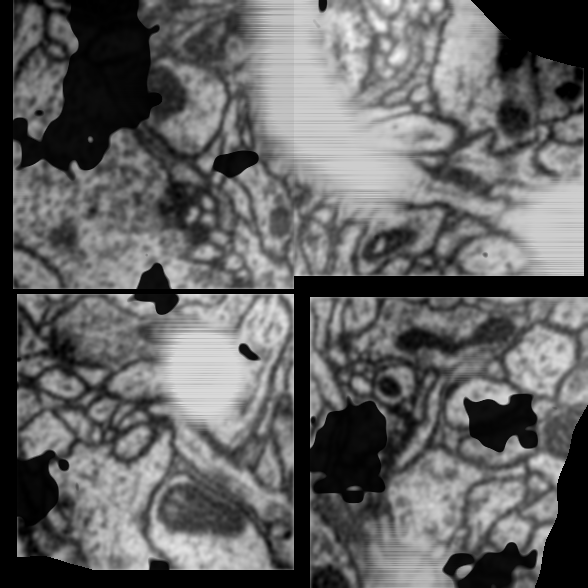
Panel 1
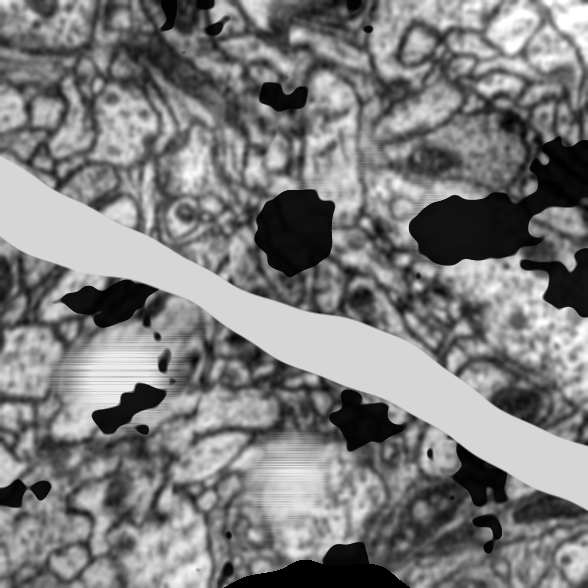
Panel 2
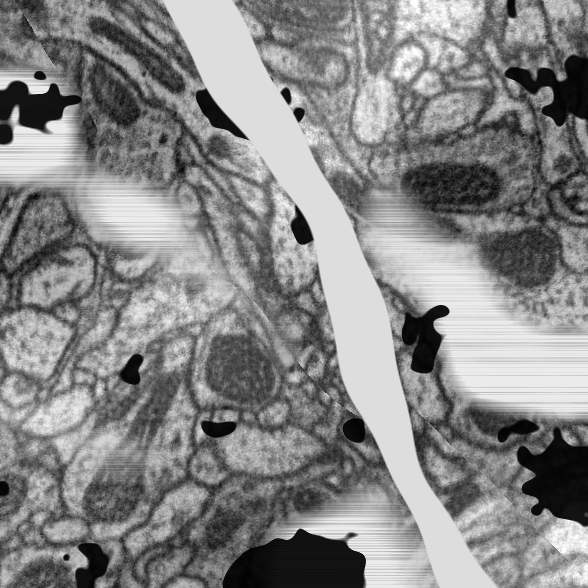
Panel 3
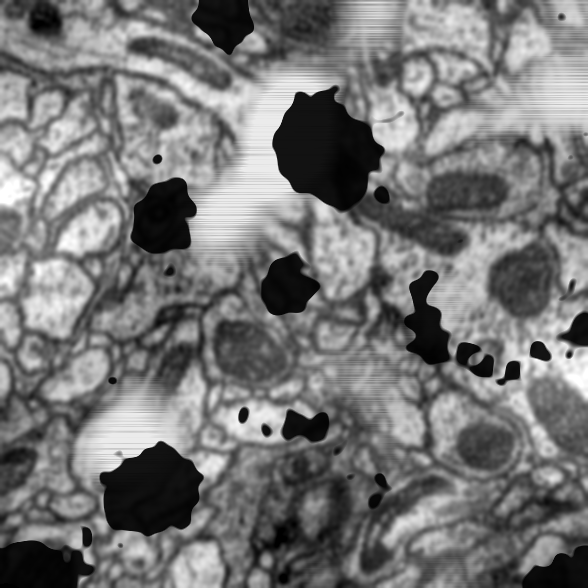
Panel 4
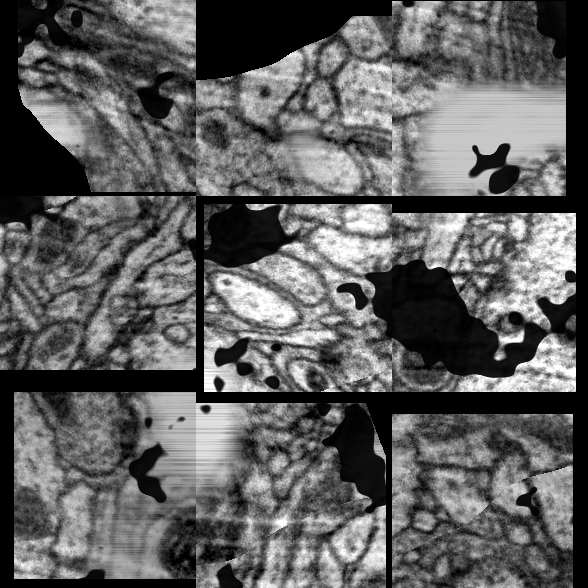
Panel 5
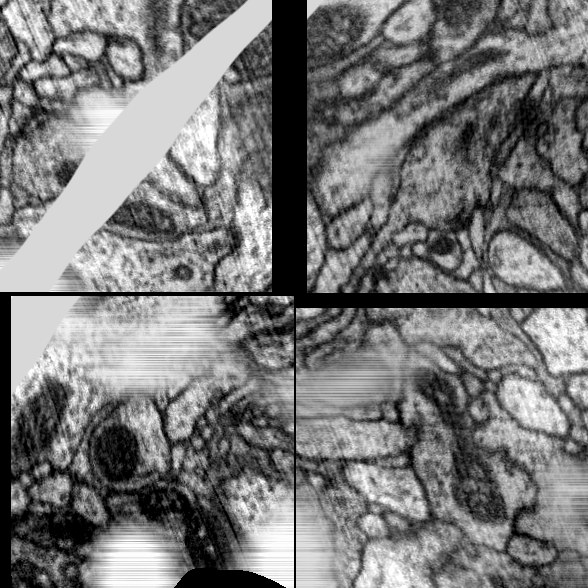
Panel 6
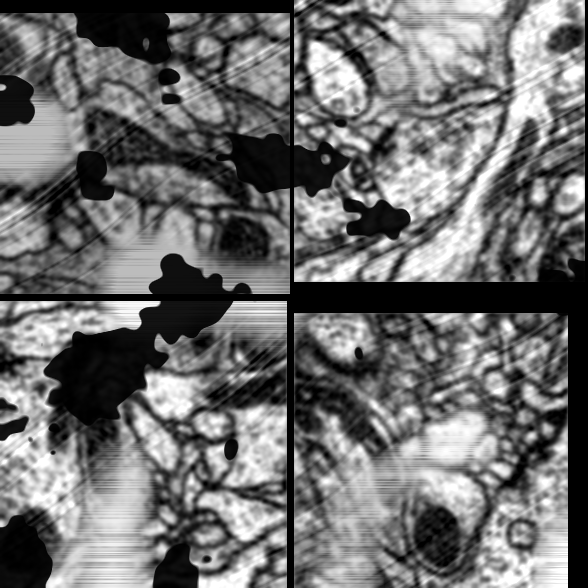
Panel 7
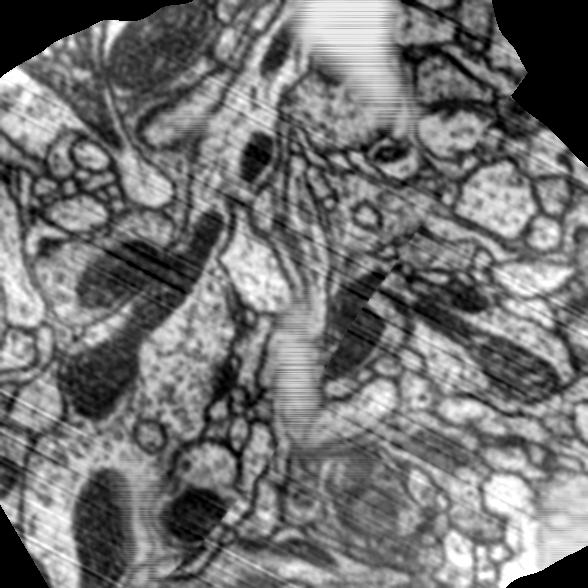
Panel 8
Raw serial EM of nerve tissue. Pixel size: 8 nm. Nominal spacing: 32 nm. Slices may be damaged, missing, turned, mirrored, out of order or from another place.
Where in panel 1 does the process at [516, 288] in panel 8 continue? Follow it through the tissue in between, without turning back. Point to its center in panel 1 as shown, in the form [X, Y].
[492, 256]

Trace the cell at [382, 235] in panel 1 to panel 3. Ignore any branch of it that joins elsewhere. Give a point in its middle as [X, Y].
[117, 476]

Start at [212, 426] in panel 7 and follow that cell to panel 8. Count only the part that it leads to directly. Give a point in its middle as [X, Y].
[90, 157]

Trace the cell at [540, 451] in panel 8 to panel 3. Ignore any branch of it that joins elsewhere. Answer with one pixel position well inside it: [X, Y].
[140, 565]

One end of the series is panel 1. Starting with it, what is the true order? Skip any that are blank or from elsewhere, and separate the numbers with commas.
1, 2, 5, 6, 7, 4, 3, 8

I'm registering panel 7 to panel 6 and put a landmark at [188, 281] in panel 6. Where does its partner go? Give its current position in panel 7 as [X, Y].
[29, 380]

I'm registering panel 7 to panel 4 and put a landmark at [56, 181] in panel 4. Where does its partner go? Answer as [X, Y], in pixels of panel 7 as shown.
[387, 38]

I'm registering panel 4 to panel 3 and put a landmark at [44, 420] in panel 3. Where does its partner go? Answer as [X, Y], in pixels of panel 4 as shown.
[57, 388]

